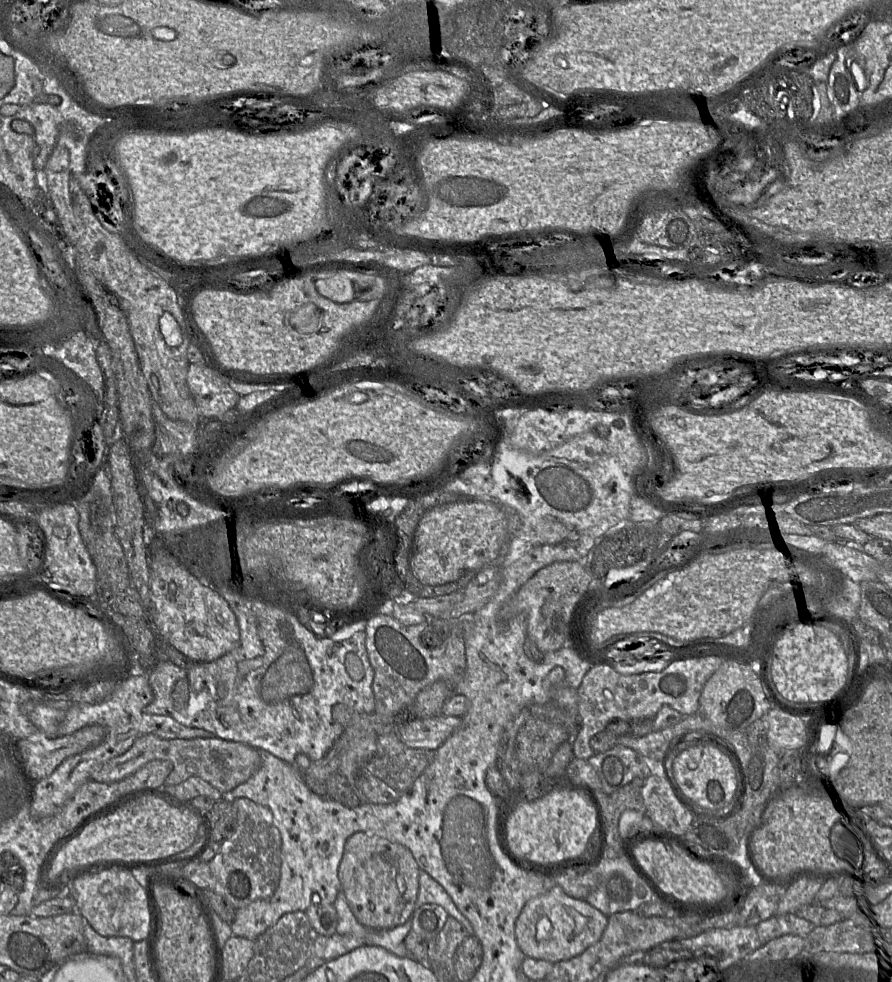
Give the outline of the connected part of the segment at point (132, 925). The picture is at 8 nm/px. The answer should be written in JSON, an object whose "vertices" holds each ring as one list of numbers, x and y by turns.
{"vertices":[[112,868,96,873,84,874,75,878,69,885,76,901,78,913,93,929,104,937,126,937,133,942,145,941,146,947,151,942,153,930,152,905,146,889,134,878,131,871]]}

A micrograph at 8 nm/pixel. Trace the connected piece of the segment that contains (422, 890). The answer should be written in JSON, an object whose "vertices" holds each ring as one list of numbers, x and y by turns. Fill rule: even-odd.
{"vertices":[[420,869,416,908,424,904,437,904,443,907,450,916,454,917,465,927,470,935,475,936,472,924,457,908,446,890,427,872]]}

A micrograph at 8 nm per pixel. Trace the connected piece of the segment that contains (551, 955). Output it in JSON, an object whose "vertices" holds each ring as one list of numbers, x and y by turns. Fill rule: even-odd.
{"vertices":[[553,885,544,894,530,899,521,910,515,923,516,942,526,957,551,962,568,960,583,953,602,936,608,916,585,900,566,894]]}

